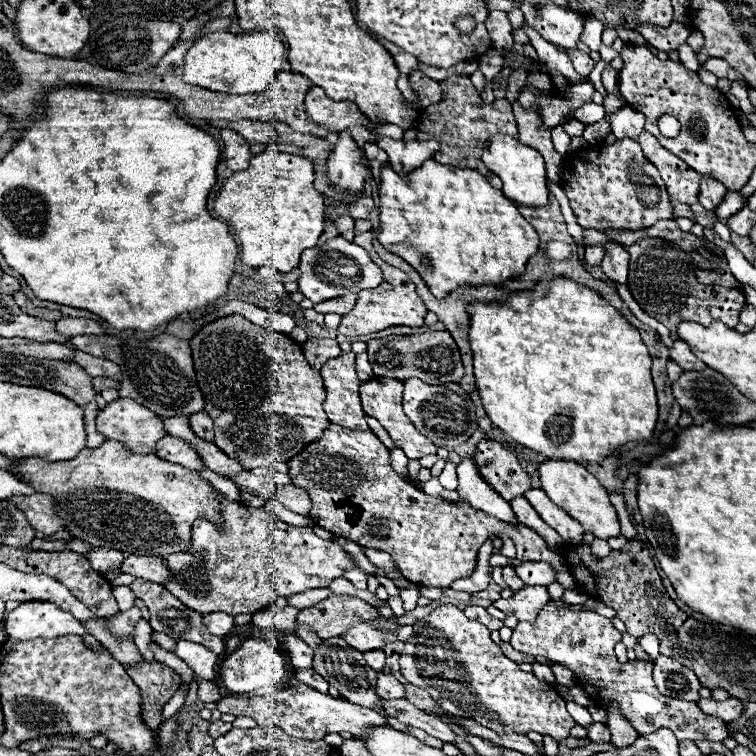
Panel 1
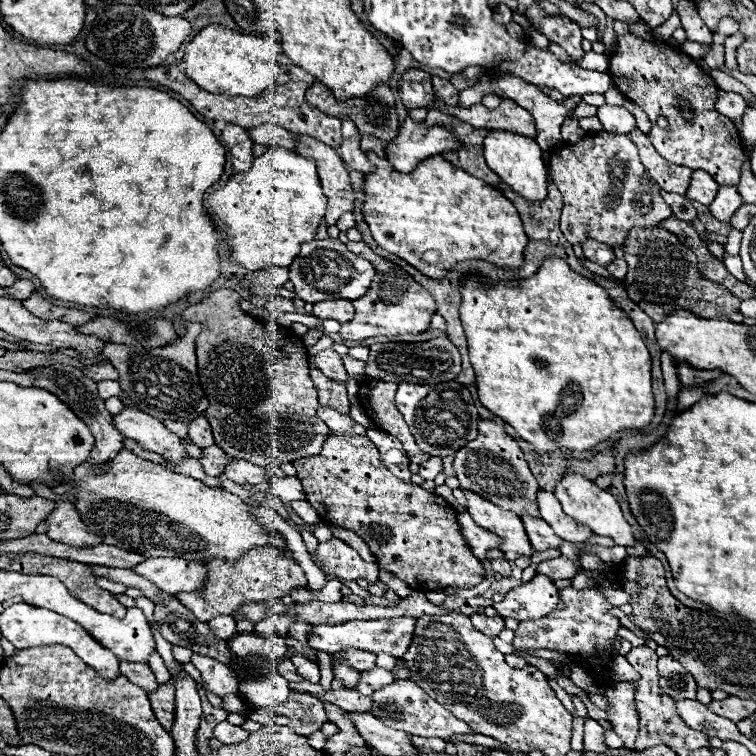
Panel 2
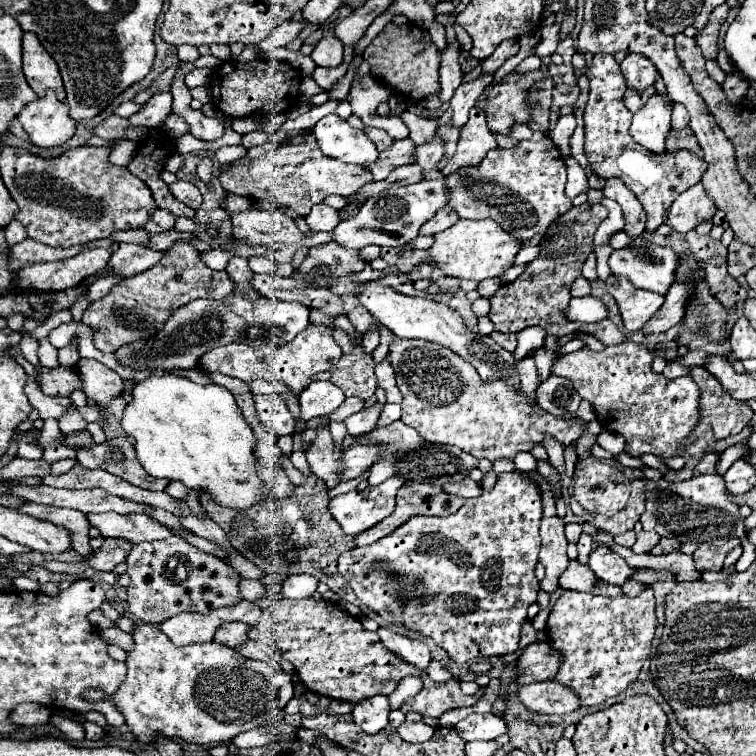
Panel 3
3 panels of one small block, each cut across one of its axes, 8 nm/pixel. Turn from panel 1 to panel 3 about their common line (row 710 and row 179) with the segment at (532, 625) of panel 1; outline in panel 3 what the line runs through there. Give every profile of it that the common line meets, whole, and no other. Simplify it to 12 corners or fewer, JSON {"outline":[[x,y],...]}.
{"outline":[[614,56],[586,66],[586,158],[622,178],[666,222],[676,196],[708,164],[692,152],[658,156],[628,134],[632,112]]}

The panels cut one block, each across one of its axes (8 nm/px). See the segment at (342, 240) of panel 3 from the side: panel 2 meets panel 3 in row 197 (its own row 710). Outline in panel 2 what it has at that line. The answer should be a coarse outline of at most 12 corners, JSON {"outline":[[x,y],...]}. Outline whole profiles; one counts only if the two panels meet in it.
{"outline":[[410,680],[372,694],[372,714],[414,736],[476,734]]}

